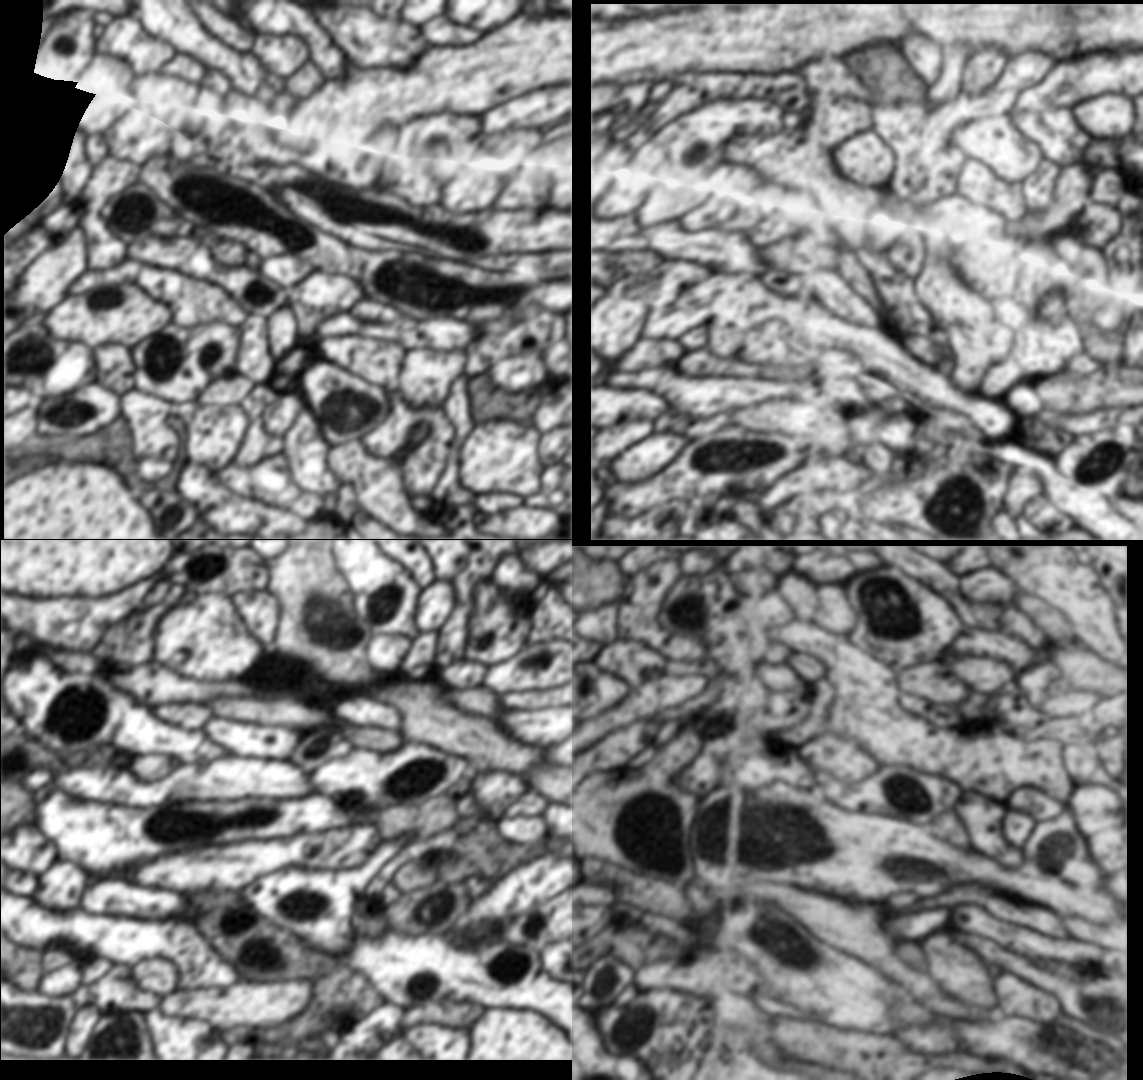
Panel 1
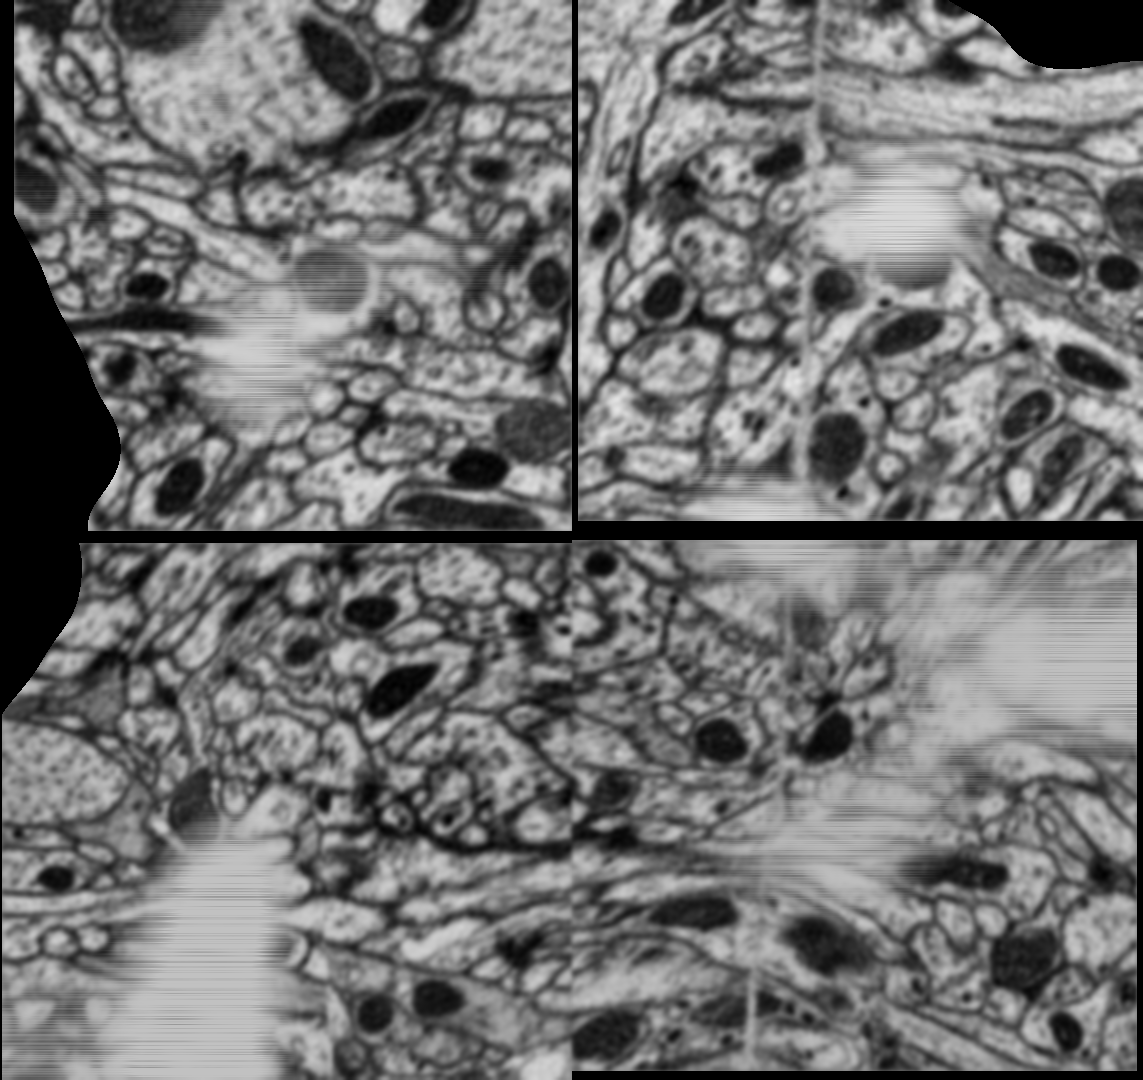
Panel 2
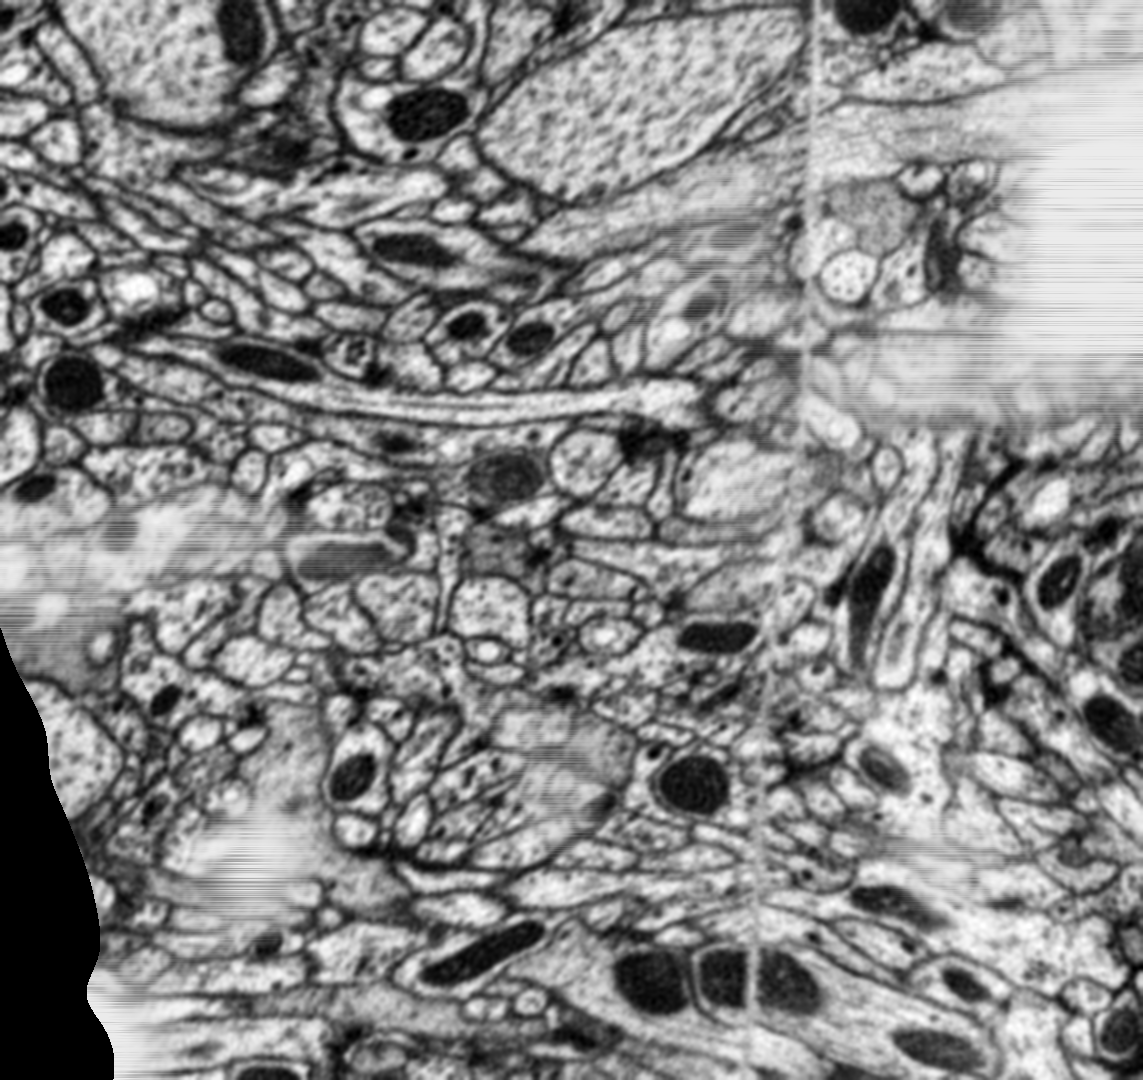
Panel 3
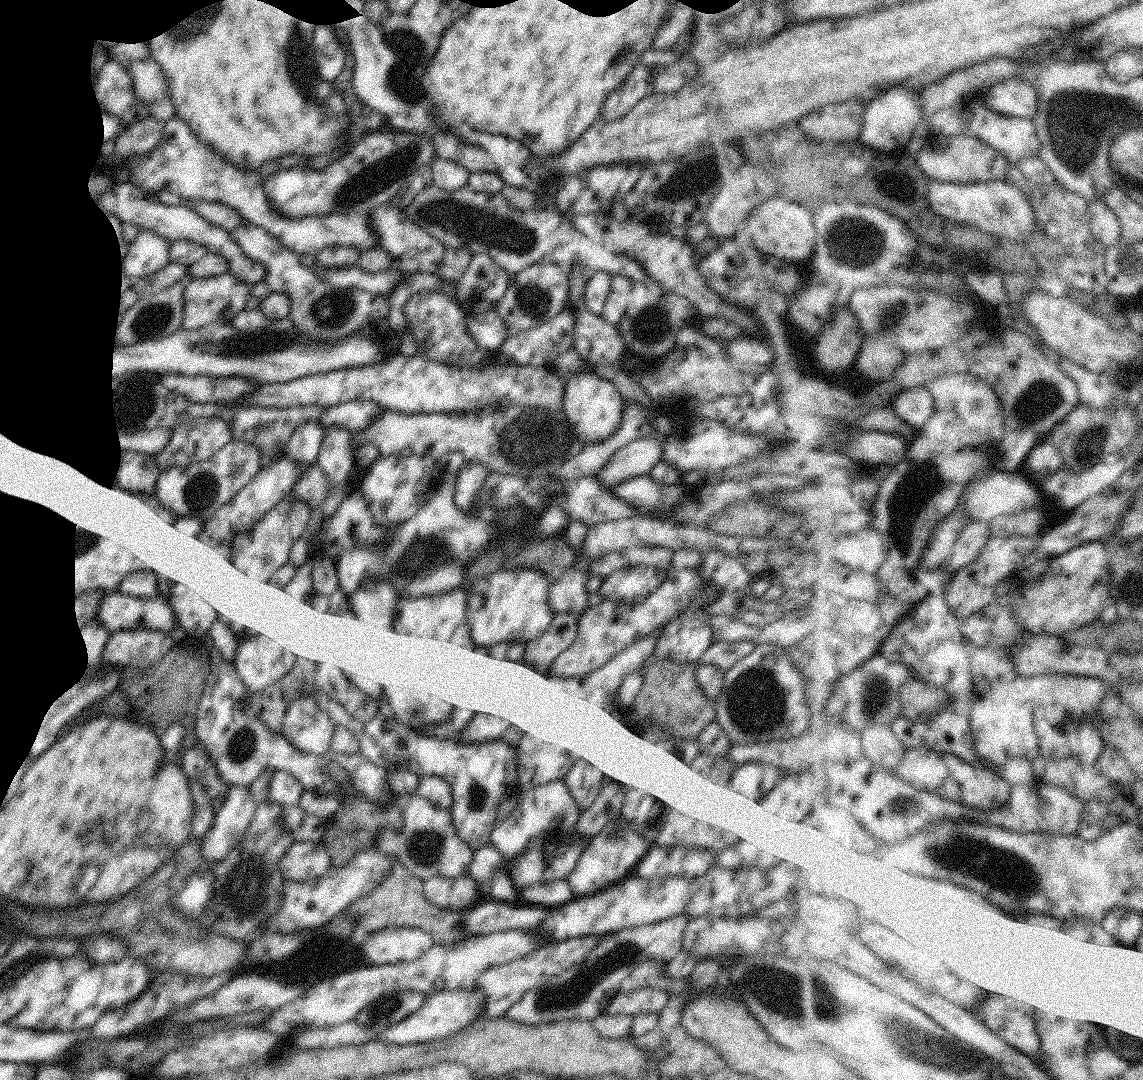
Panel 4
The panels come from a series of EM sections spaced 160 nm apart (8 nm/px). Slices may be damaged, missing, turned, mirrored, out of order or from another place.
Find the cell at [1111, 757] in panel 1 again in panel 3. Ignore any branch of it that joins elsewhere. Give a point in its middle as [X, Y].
[1129, 901]

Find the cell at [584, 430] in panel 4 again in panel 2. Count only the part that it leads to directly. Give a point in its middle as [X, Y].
[608, 10]

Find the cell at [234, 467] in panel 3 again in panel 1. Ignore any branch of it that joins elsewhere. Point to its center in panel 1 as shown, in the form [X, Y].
[281, 330]

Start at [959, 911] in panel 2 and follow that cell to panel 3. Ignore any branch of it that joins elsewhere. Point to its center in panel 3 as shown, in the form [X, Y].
[1031, 1039]

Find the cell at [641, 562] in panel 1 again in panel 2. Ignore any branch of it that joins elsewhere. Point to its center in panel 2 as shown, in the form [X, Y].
[697, 703]

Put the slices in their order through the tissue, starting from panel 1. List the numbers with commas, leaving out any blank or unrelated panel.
1, 3, 4, 2

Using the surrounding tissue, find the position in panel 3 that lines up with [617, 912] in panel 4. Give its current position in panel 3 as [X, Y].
[536, 892]

